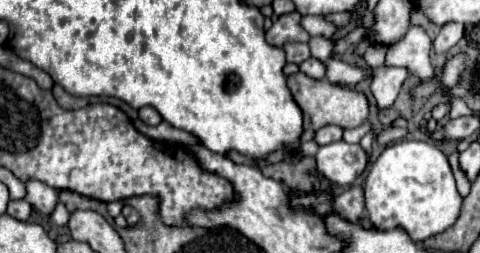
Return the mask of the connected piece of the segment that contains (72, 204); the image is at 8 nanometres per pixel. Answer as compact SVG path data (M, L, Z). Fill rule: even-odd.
M62 190L62 192L58 194L58 198L60 198L60 202L64 202L64 206L66 206L70 212L72 212L72 210L82 210L82 208L86 208L86 210L100 212L102 216L108 218L108 212L106 212L104 204L98 202L98 200L90 200L90 198L86 198L86 196L80 196L80 194L70 192L70 190Z

